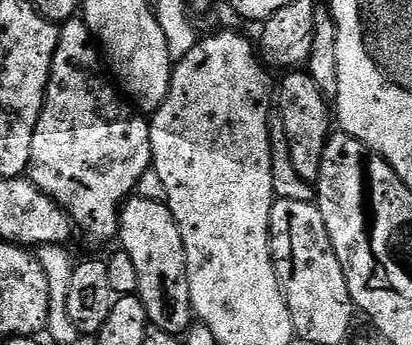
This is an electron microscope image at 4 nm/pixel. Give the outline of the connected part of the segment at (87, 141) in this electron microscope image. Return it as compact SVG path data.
M84 20L64 22L60 30L51 63L51 75L45 88L45 102L31 135L31 159L27 177L40 193L50 197L65 213L76 232L78 229L87 240L101 245L104 241L112 242L116 238L121 206L134 196L139 178L152 166L151 131L149 121L136 112L128 100L123 99L103 72L98 46Z

